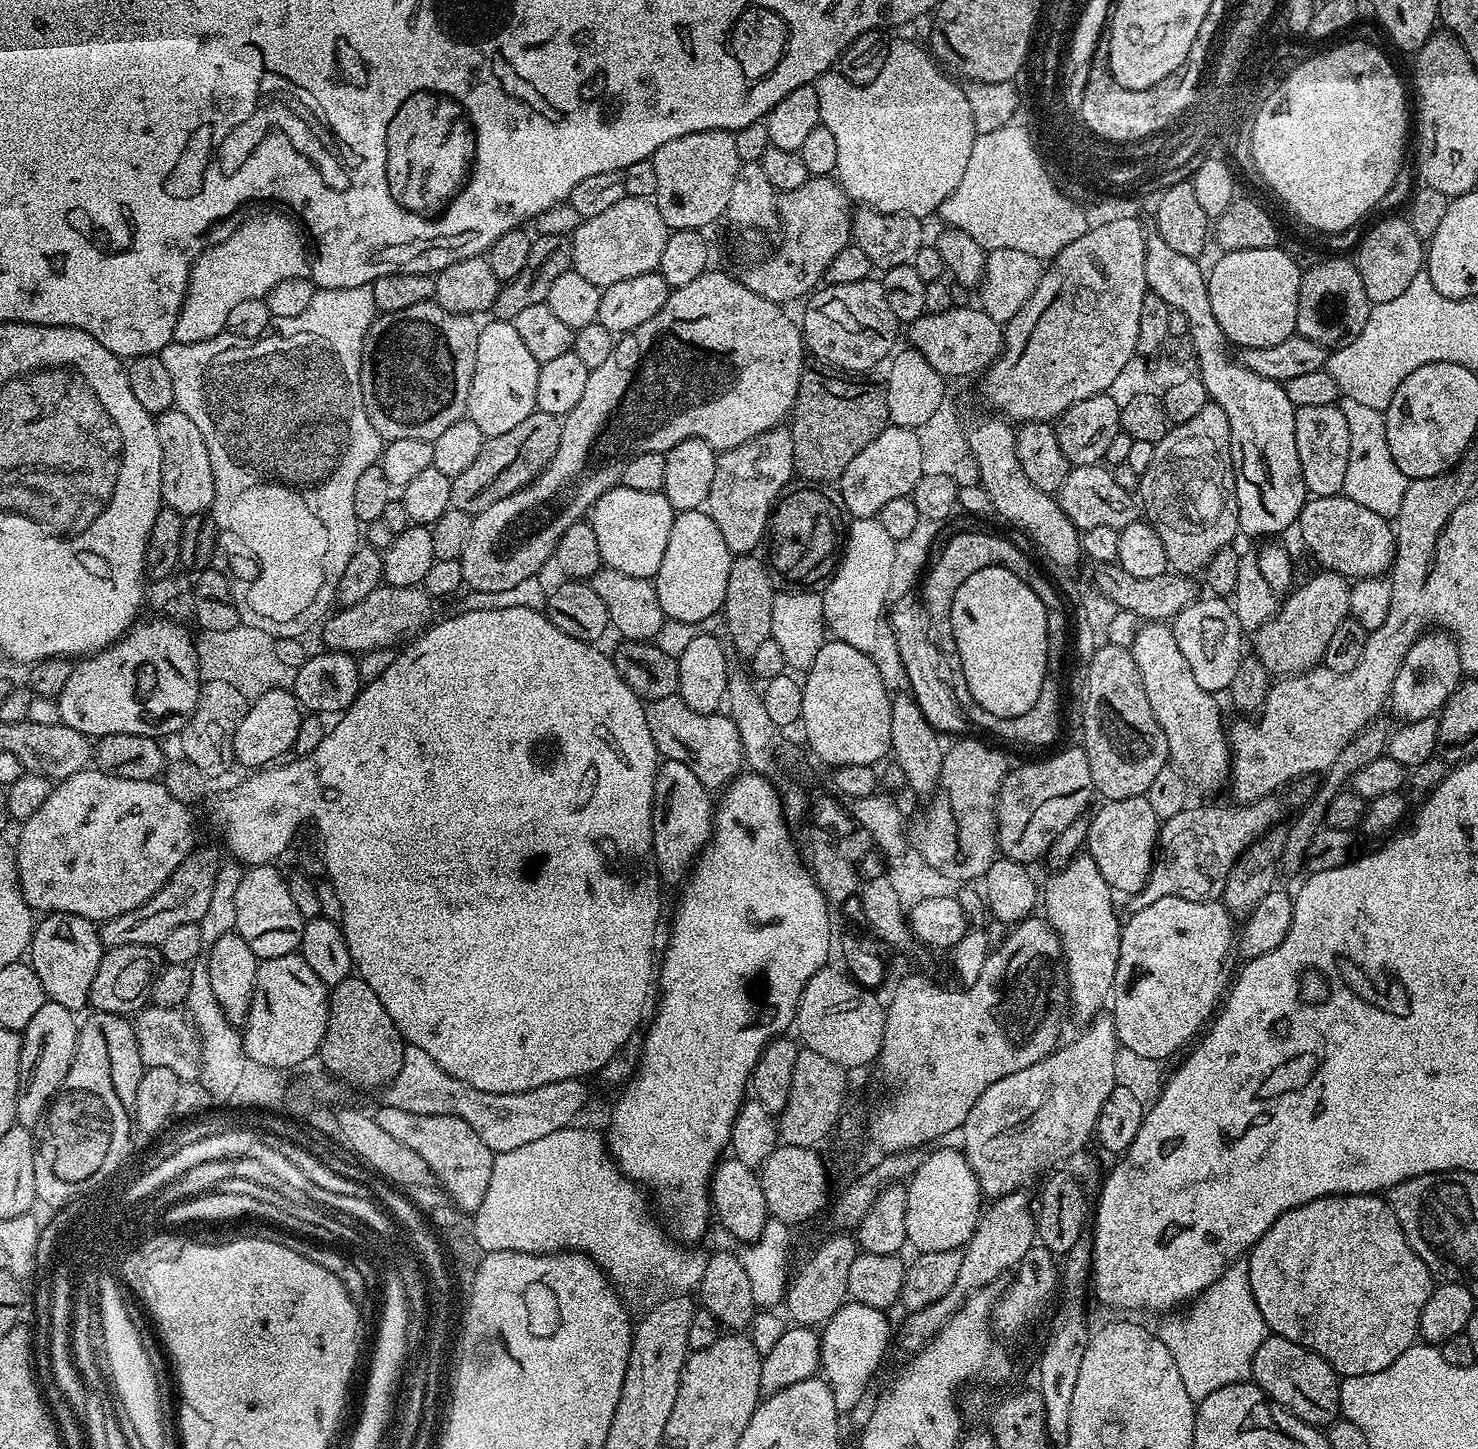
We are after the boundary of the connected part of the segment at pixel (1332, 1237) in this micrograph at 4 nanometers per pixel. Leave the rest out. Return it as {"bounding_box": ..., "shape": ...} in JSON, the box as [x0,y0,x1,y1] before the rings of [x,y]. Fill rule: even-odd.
{"bounding_box":[1246,1194,1434,1377],"shape":[[[1376,1194],[1323,1196],[1282,1214],[1247,1253],[1246,1263],[1250,1274],[1250,1290],[1254,1294],[1254,1302],[1258,1302],[1258,1310],[1262,1310],[1262,1318],[1266,1322],[1269,1333],[1286,1338],[1306,1350],[1318,1353],[1323,1360],[1330,1362],[1332,1369],[1341,1377],[1374,1374],[1378,1370],[1386,1370],[1386,1366],[1390,1366],[1390,1362],[1394,1362],[1394,1358],[1398,1358],[1398,1354],[1402,1354],[1411,1344],[1417,1343],[1420,1315],[1434,1287],[1432,1272],[1426,1266],[1426,1262],[1422,1262],[1422,1258],[1418,1258],[1416,1251],[1410,1246],[1398,1218],[1392,1212],[1392,1207],[1388,1204],[1387,1199]]]}

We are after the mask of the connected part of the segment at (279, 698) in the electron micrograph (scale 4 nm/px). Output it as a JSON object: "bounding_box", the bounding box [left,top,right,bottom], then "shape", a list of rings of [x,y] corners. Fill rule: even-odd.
{"bounding_box":[233,688,302,770],"shape":[[[287,688],[270,690],[262,694],[257,700],[249,703],[242,722],[238,722],[238,730],[234,730],[233,761],[237,765],[257,770],[275,765],[281,758],[287,757],[296,746],[298,726],[302,719],[300,703],[296,696]],[[279,756],[282,756],[279,758]]]}

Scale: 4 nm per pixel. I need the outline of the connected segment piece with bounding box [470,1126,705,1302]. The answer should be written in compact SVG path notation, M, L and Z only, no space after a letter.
M569 1126L562 1130L556 1130L543 1138L538 1138L535 1142L530 1142L529 1145L520 1146L516 1150L499 1152L493 1157L490 1170L490 1186L486 1190L486 1198L482 1198L482 1206L478 1206L478 1210L470 1220L470 1232L478 1242L481 1253L542 1252L547 1254L549 1252L562 1252L565 1250L569 1252L582 1252L603 1268L605 1276L612 1281L617 1293L628 1302L642 1299L647 1292L660 1292L656 1294L684 1294L689 1290L695 1289L699 1285L704 1273L705 1257L703 1255L695 1256L694 1253L687 1252L684 1248L675 1248L672 1245L673 1237L663 1227L660 1229L652 1221L652 1216L648 1213L648 1204L644 1201L645 1193L633 1181L621 1176L619 1168L617 1168L608 1153L603 1133L601 1131L598 1133L590 1128L576 1127Z

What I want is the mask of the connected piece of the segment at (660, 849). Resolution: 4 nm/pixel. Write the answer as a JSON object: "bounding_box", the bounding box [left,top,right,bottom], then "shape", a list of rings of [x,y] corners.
{"bounding_box":[652,760,714,881],"shape":[[[664,760],[657,767],[652,799],[652,856],[665,881],[683,881],[708,844],[714,819],[714,800],[708,796],[711,796],[710,789],[698,782],[698,774],[690,766]]]}

